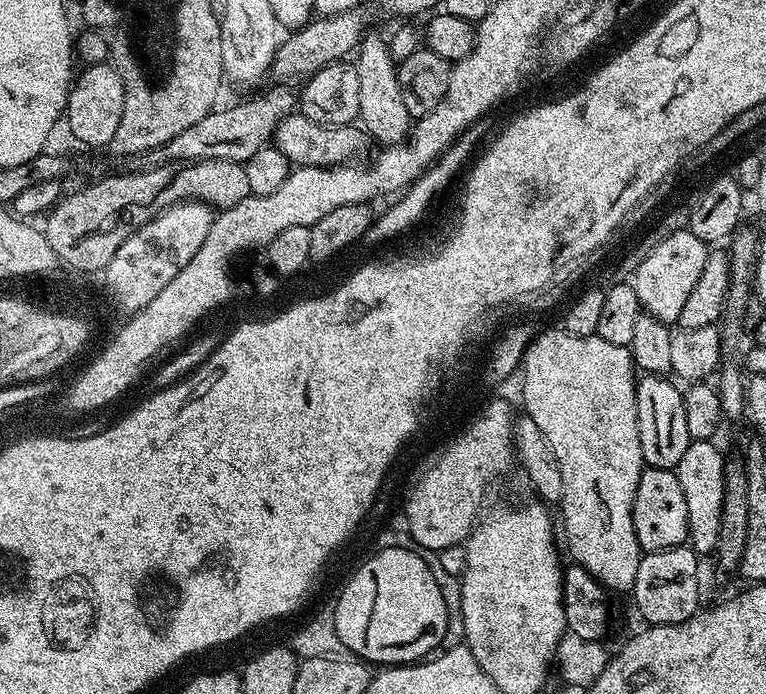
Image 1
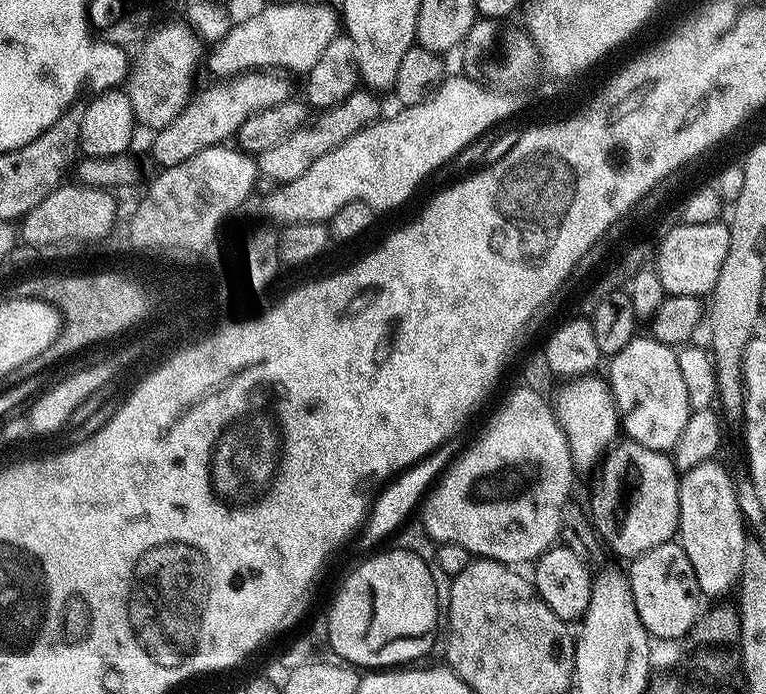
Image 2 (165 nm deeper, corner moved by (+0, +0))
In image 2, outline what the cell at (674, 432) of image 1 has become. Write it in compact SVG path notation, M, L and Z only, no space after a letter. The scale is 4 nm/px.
M637 334L618 354L614 354L607 361L608 373L606 379L612 390L612 397L616 403L616 415L620 417L620 426L627 439L638 442L638 446L646 446L646 450L658 450L671 453L678 442L682 430L686 427L689 414L686 385L682 379L682 370L678 370L677 349L671 344L663 344L651 334Z

